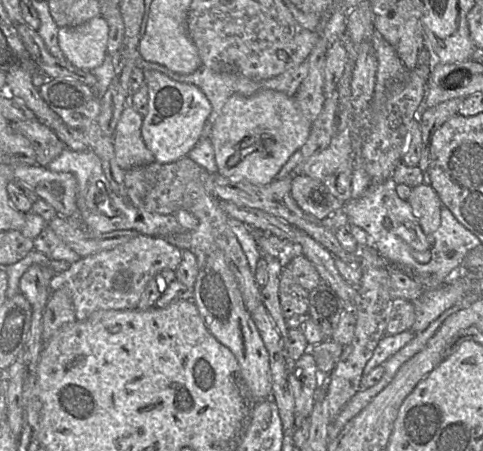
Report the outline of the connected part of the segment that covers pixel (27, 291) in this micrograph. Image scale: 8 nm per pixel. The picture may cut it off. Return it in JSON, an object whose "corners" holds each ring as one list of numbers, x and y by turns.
{"corners":[[33,264,20,279,20,292,32,306,37,303,45,304,51,295,49,283,53,276,51,269]]}

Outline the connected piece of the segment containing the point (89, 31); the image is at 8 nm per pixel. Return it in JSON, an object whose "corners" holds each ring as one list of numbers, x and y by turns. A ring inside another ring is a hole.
{"corners":[[97,16,78,26,60,27,58,44,71,64,91,71,100,66,107,55,108,32,107,21]]}

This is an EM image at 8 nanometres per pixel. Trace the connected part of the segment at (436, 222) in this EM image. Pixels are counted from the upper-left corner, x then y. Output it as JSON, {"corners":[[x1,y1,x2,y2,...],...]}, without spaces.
{"corners":[[422,183,413,187,407,201,425,234,432,234,439,228,443,204,431,184]]}

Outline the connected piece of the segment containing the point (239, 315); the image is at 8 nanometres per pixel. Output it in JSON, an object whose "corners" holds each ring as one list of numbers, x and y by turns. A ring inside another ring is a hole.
{"corners":[[221,251,207,255,194,285,194,302,210,333,236,356,243,380,255,401,271,397,272,376,269,353,248,311,238,283]]}

